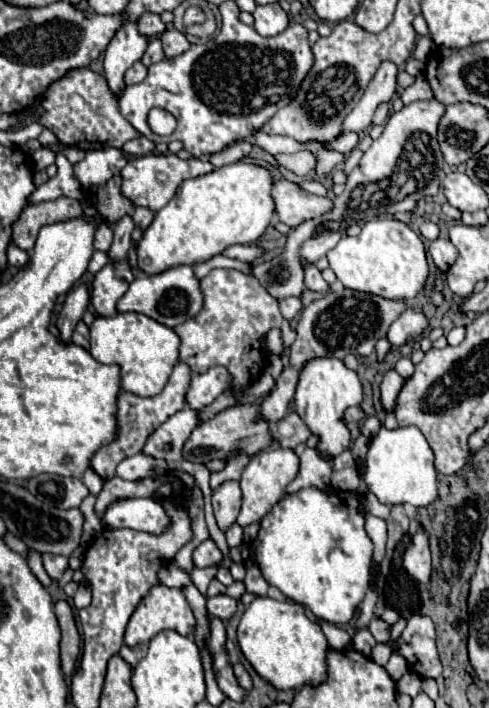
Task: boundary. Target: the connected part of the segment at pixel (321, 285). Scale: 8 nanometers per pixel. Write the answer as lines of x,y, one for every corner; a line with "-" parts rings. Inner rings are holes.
308,266
306,268
306,276
304,276
304,284
308,290
312,292
328,292
328,282
322,278
320,270
316,266

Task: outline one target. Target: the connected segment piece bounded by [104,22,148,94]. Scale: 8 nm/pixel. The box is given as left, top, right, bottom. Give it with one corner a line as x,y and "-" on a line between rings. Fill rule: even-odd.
138,24
120,26
104,52
104,76
114,94
124,90
124,72
142,58
148,46
148,38
138,32

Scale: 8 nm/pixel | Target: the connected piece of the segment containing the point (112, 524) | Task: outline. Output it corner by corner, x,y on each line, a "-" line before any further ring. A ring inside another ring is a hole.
132,498
114,502
106,510
102,522
108,528
132,528
158,536
168,530
172,520
158,500

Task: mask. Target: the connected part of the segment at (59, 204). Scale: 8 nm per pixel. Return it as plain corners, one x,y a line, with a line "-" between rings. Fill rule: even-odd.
58,198
58,200
50,200
50,202
38,202
38,204
30,204
22,216
18,218
18,222
14,224
14,244
22,250
32,250
36,244
36,236
38,230
46,224
56,224
56,222
66,222
72,218
80,218
84,216
82,208
78,202
74,202
72,198

